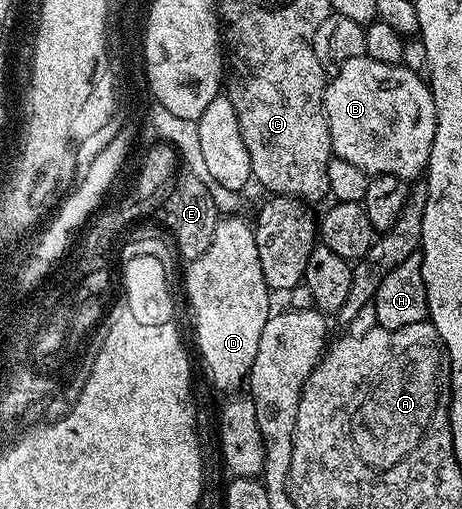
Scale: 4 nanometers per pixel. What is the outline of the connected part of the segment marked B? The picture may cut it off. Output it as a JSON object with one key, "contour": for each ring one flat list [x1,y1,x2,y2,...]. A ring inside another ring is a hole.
{"contour":[[366,54,352,57,327,82,324,106,330,150,337,158,356,165,356,169,371,177,391,175,407,181,417,180,429,168,432,141,436,137,436,105,429,82,412,69,401,63,384,65,384,61,372,61]]}

